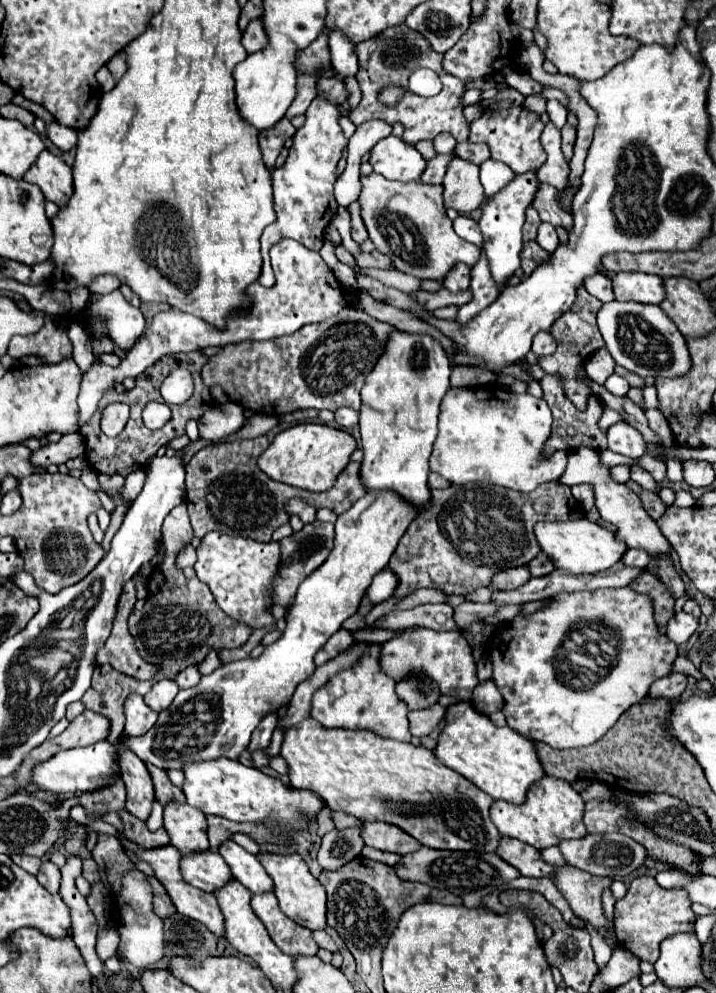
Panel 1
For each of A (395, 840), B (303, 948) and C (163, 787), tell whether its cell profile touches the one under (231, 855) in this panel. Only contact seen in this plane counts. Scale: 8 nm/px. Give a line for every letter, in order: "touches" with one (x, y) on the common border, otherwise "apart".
A: apart
B: touches (262, 894)
C: apart

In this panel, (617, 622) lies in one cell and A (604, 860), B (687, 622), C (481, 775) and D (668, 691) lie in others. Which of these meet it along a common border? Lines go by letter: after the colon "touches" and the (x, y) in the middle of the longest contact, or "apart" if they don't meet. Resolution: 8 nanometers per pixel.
A: apart
B: touches (671, 639)
C: touches (519, 734)
D: touches (657, 679)

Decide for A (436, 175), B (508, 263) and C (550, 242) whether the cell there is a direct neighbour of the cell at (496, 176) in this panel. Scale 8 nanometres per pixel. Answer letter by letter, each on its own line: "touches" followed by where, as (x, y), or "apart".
A: apart
B: touches (501, 187)
C: apart

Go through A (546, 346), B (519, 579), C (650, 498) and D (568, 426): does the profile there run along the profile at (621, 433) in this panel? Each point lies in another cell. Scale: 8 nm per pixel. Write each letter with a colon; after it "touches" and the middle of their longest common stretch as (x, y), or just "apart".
A: apart
B: apart
C: apart
D: touches (607, 439)

